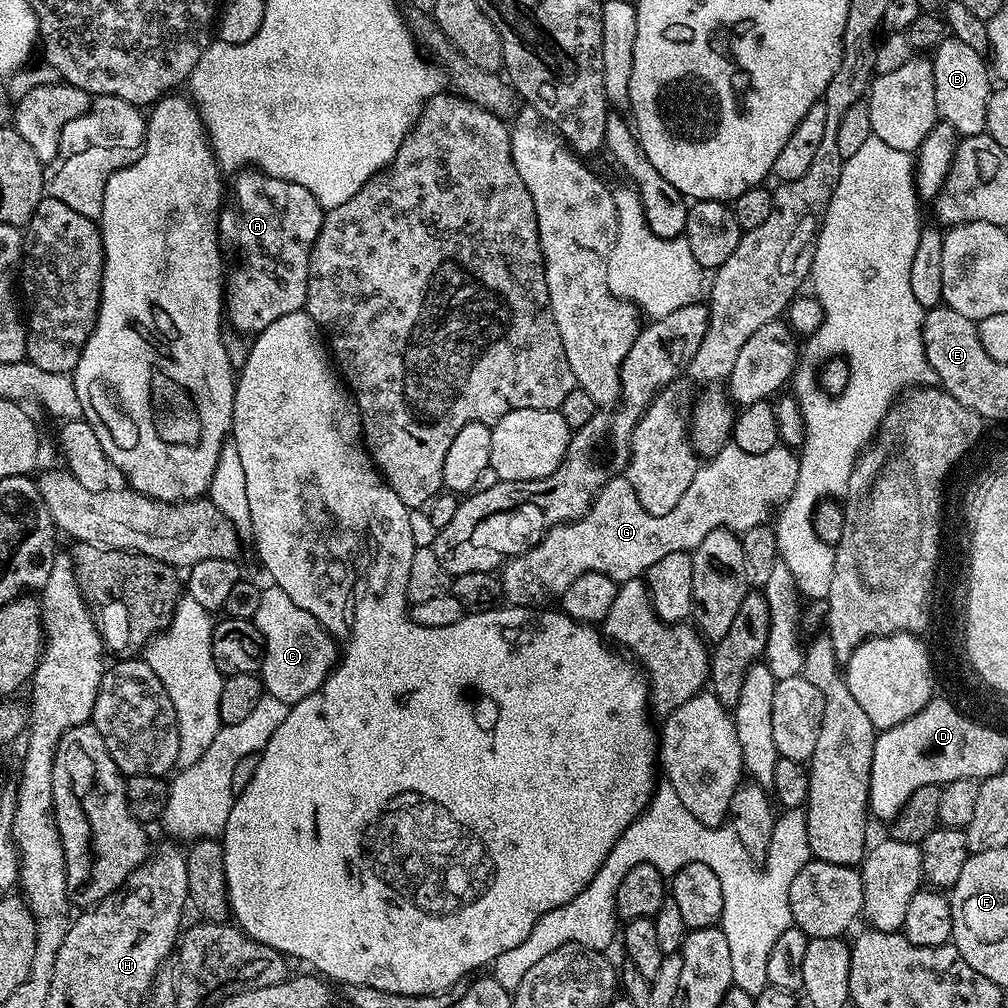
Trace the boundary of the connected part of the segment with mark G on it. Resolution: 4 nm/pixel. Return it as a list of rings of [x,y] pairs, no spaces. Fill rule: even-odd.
[[[727,443],[721,452],[697,467],[694,482],[682,494],[682,502],[670,510],[670,514],[655,516],[650,514],[638,502],[638,494],[634,494],[634,486],[630,486],[627,475],[615,476],[604,484],[604,489],[592,501],[585,516],[576,520],[557,524],[551,528],[547,536],[542,537],[539,544],[526,550],[520,556],[505,560],[499,569],[500,585],[504,591],[504,600],[512,606],[544,606],[547,600],[559,601],[570,582],[574,578],[582,578],[587,572],[601,572],[612,580],[623,582],[643,577],[658,558],[666,558],[666,554],[675,552],[691,553],[710,534],[719,528],[731,528],[737,534],[743,534],[759,524],[768,524],[774,513],[792,497],[794,486],[798,482],[800,469],[799,455],[791,447],[778,446],[774,450],[766,450],[766,454],[746,454],[734,443]]]

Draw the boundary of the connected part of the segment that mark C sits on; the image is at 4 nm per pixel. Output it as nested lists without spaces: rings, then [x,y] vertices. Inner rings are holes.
[[[268,586],[260,593],[254,623],[264,639],[262,679],[265,693],[289,706],[314,694],[338,663],[338,644],[302,606],[294,606],[281,588]]]

